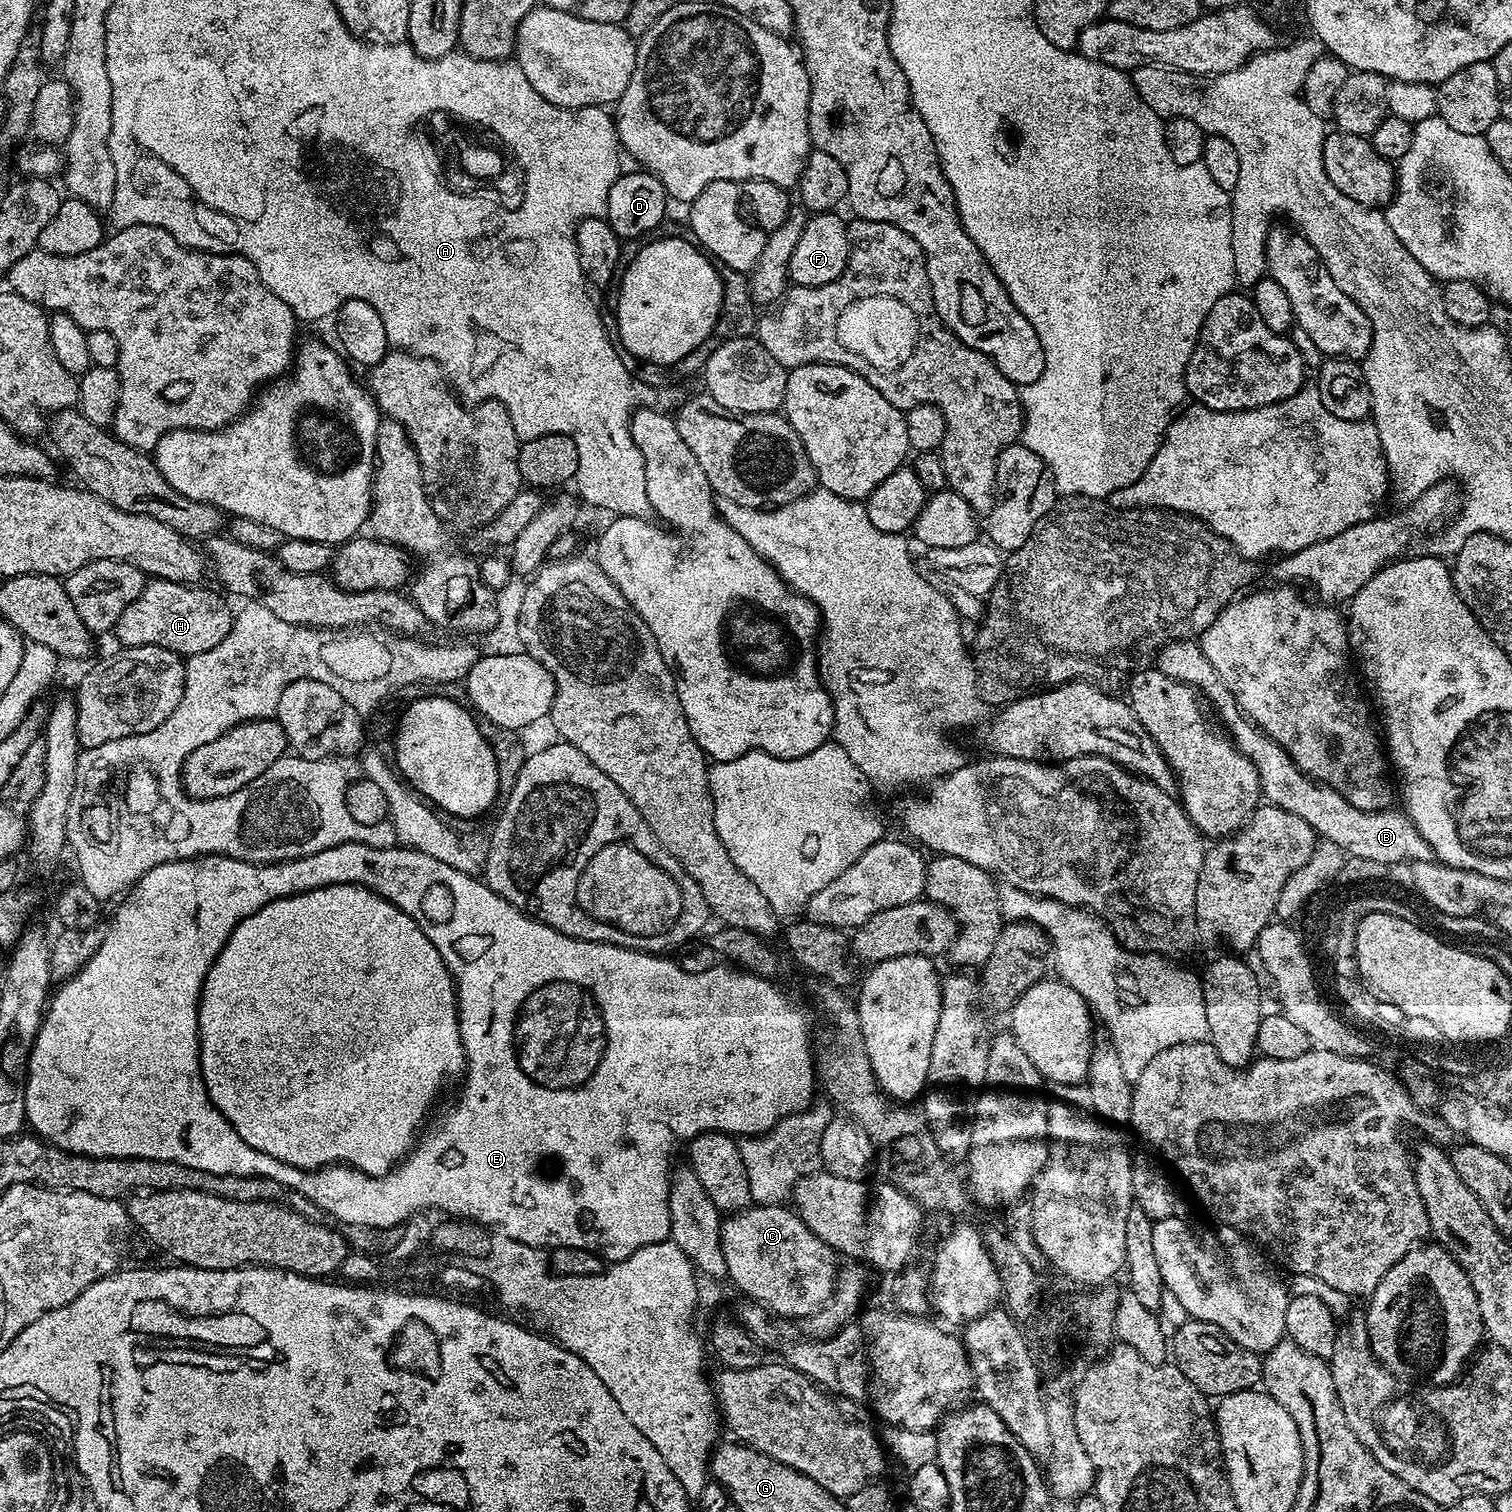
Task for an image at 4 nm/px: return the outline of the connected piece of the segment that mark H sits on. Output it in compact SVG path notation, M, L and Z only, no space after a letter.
M149 579L142 594L138 594L138 598L122 610L114 636L121 640L119 643L125 648L162 646L185 658L214 650L214 646L218 646L218 642L222 642L222 638L230 632L234 608L223 600L225 597L219 591L211 592L204 587Z

